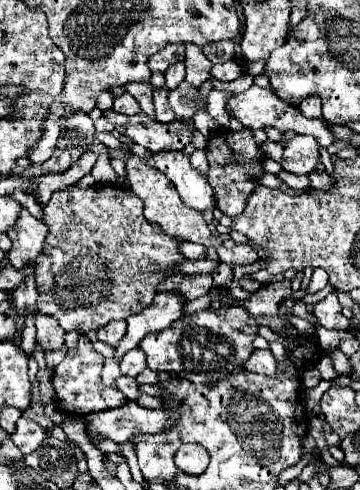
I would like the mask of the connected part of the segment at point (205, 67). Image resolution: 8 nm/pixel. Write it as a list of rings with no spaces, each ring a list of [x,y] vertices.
[[[186,45],[184,63],[186,63],[186,79],[184,81],[190,81],[190,85],[196,85],[196,89],[198,89],[210,77],[212,63],[202,53],[202,47],[198,47],[198,45]]]

